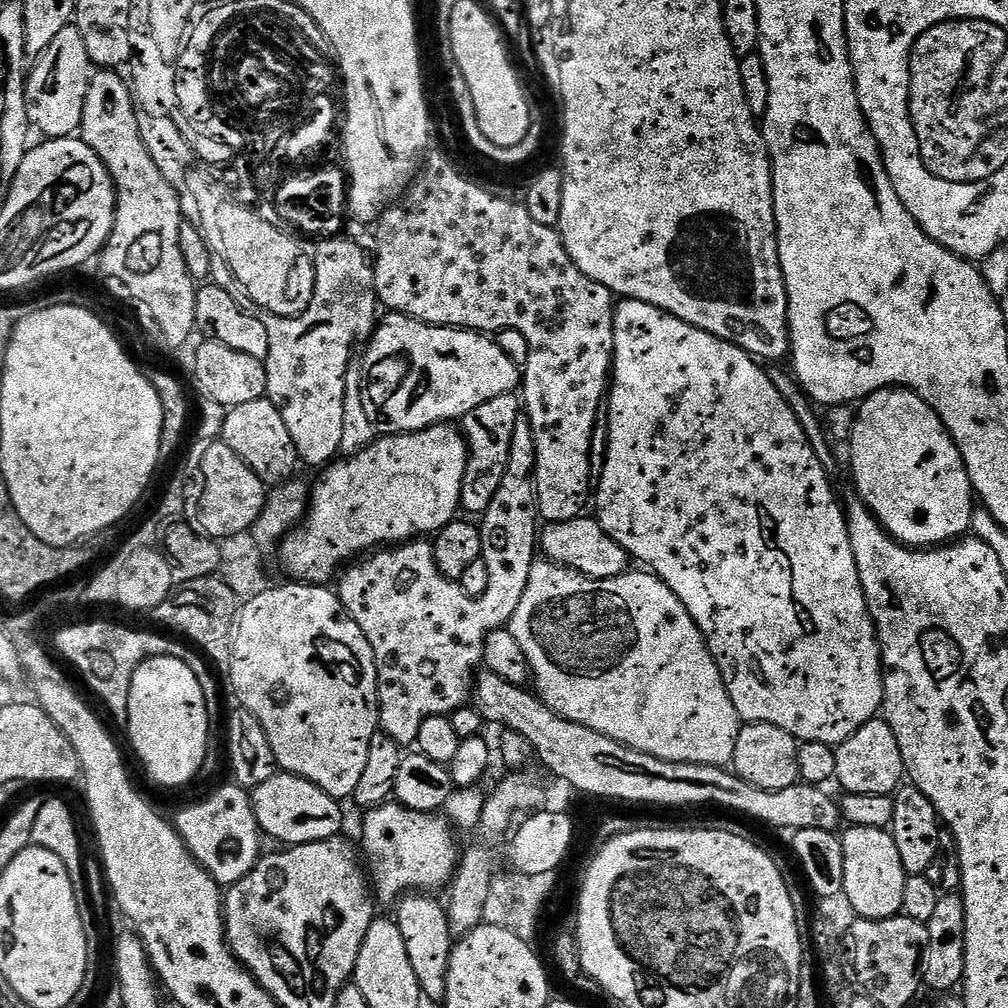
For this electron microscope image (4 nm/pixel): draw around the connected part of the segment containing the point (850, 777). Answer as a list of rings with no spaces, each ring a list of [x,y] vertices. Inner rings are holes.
[[[883,718],[866,722],[836,748],[835,783],[841,784],[845,793],[892,796],[901,787],[905,776],[902,750],[898,750],[898,738],[894,738],[894,730],[890,730],[887,720]]]

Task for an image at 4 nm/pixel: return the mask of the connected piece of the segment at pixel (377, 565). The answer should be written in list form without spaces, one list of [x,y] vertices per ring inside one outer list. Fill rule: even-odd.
[[[522,418],[514,426],[514,439],[510,441],[510,458],[506,462],[506,474],[502,474],[502,486],[498,486],[498,494],[494,494],[481,520],[484,521],[478,524],[482,538],[480,559],[486,562],[486,570],[490,570],[488,596],[491,598],[480,599],[466,594],[459,582],[446,578],[434,562],[431,543],[424,538],[373,551],[367,558],[349,563],[339,573],[338,595],[342,606],[346,606],[350,618],[362,626],[366,642],[370,642],[370,650],[374,650],[380,728],[401,746],[415,745],[418,730],[426,718],[448,716],[469,703],[470,685],[484,664],[484,640],[506,616],[506,612],[496,608],[492,599],[509,600],[509,605],[514,606],[522,598],[526,582],[530,582],[530,570],[538,559],[540,510],[536,506],[536,439],[532,423],[527,418]]]

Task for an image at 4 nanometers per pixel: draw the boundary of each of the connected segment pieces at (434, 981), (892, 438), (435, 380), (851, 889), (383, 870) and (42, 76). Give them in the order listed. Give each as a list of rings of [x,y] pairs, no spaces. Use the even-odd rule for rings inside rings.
[[[408,894],[395,905],[394,919],[402,938],[406,942],[406,954],[410,954],[410,966],[418,977],[420,991],[436,1002],[443,1001],[446,994],[446,978],[450,970],[454,937],[450,930],[448,914],[443,903],[435,900],[432,894]]]
[[[893,386],[865,396],[856,413],[851,444],[852,480],[860,491],[859,499],[901,544],[909,548],[943,546],[961,539],[971,529],[974,493],[964,459],[936,411],[917,392]]]
[[[389,311],[384,315],[379,317],[367,341],[368,349],[362,355],[364,409],[377,433],[401,436],[404,432],[421,432],[435,424],[460,422],[470,410],[478,410],[482,402],[490,402],[490,398],[498,398],[507,392],[515,393],[521,387],[521,365],[514,363],[491,335],[466,328],[424,324],[401,312]]]
[[[870,826],[849,827],[848,833],[843,833],[842,850],[846,862],[846,878],[844,879],[843,899],[862,920],[885,920],[891,916],[901,915],[904,911],[902,906],[902,889],[906,887],[908,873],[902,866],[902,858],[898,855],[898,846],[894,846],[894,838],[888,828],[871,828]]]
[[[389,802],[367,809],[363,816],[362,856],[370,873],[375,899],[379,903],[381,900],[382,903],[392,906],[413,890],[443,889],[456,875],[462,848],[461,845],[456,845],[456,840],[452,837],[454,828],[447,815],[415,812],[395,802]]]
[[[70,23],[66,26],[66,30],[61,30],[55,36],[54,42],[50,42],[50,47],[31,65],[30,71],[27,73],[25,102],[31,127],[35,131],[37,128],[42,134],[41,137],[44,138],[75,137],[80,130],[82,110],[86,102],[88,88],[92,84],[93,75],[94,65],[90,54],[87,53],[85,39],[82,38],[82,34],[76,28],[75,23]]]

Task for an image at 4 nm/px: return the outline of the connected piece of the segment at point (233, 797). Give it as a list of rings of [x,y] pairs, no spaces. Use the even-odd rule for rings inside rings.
[[[228,782],[225,788],[205,798],[201,804],[184,808],[174,819],[174,827],[184,839],[188,853],[205,868],[221,886],[237,884],[255,866],[262,855],[260,824],[252,809],[252,797],[245,789]]]

